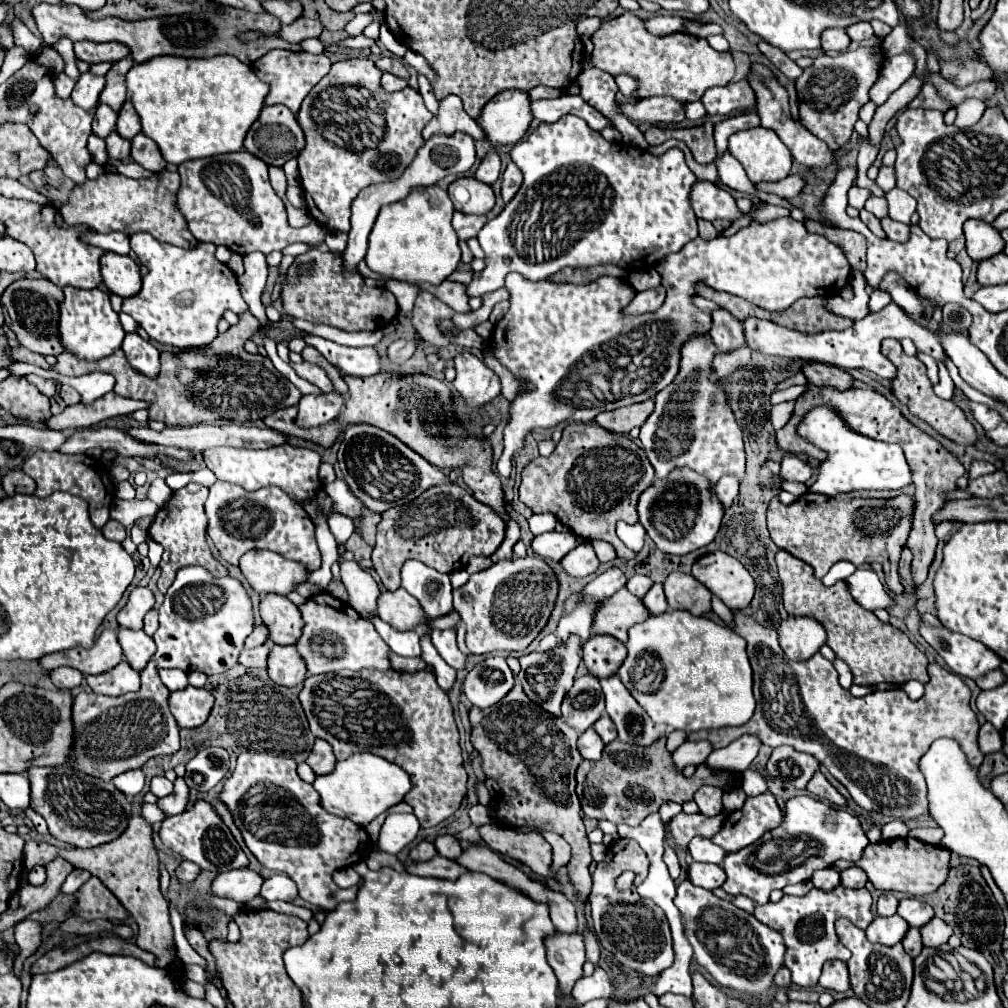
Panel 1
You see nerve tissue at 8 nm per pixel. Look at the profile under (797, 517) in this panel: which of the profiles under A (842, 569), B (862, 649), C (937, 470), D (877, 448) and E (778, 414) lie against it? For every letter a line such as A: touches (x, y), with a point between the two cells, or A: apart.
A: touches (838, 562)
B: touches (803, 562)
C: touches (911, 520)
D: touches (823, 494)
E: apart

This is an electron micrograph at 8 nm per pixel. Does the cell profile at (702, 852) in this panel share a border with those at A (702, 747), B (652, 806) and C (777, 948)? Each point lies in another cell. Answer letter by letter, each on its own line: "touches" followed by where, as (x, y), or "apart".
A: apart
B: apart
C: apart

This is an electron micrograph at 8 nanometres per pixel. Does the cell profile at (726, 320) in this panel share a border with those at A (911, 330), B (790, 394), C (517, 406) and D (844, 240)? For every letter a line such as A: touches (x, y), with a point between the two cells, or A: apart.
A: touches (744, 333)
B: apart
C: touches (711, 322)
D: apart

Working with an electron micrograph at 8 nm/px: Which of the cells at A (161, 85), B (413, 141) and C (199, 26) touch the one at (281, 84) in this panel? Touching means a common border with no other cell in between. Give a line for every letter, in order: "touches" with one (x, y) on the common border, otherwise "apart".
A: touches (261, 80)
B: touches (314, 86)
C: touches (277, 48)

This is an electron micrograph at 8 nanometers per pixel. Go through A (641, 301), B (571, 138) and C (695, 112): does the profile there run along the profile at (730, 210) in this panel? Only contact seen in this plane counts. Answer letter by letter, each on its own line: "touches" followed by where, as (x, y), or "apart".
A: apart
B: touches (690, 201)
C: apart

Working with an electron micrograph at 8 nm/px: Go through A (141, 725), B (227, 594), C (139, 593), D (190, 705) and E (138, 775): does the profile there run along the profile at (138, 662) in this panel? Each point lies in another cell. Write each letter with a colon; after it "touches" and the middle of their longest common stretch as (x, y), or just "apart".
A: touches (146, 664)
B: touches (155, 646)
C: touches (130, 628)
D: apart
E: apart

